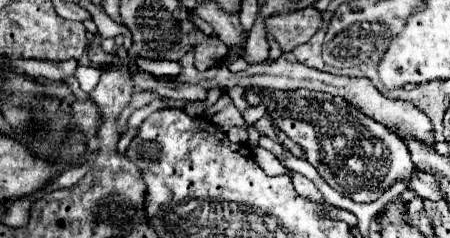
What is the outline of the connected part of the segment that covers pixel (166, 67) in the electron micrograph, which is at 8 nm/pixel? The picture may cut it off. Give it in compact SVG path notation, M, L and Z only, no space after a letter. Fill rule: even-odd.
M136 59L138 67L152 75L178 75L180 65L174 61L150 61L150 59Z

